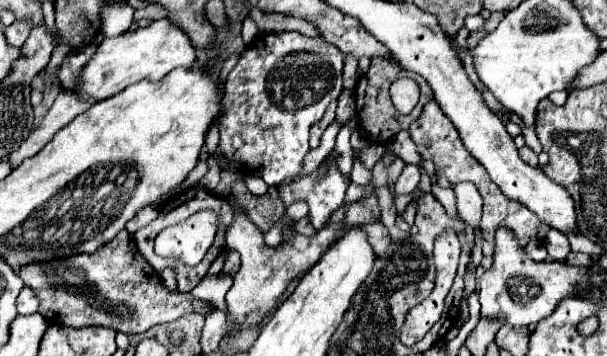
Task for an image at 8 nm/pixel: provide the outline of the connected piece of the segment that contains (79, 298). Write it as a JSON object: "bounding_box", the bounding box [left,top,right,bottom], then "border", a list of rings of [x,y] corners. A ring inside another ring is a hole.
{"bounding_box":[20,229,214,335],"border":[[[122,229],[112,241],[90,253],[70,255],[66,259],[52,259],[46,263],[30,263],[20,267],[20,279],[36,293],[40,307],[38,313],[48,323],[62,323],[70,327],[100,325],[126,335],[144,333],[146,329],[170,323],[184,313],[208,315],[214,311],[214,303],[198,301],[190,293],[168,291],[146,259],[138,253],[134,239]]]}

